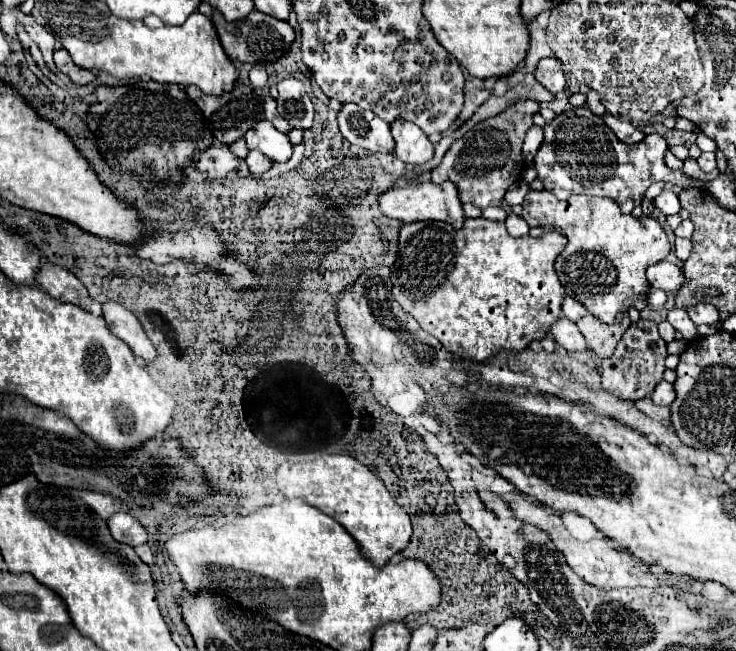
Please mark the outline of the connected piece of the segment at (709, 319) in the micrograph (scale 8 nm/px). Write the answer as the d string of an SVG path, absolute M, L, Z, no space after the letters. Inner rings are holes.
M697 304L693 308L687 310L691 320L699 326L699 324L707 324L707 326L713 326L719 322L719 312L717 308L713 308L711 304Z

